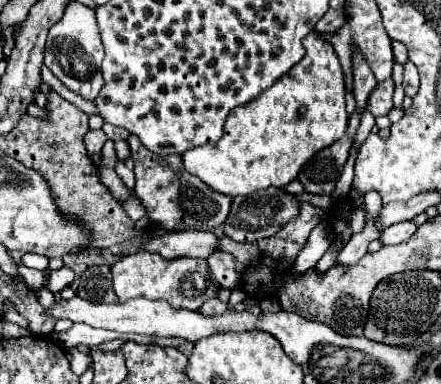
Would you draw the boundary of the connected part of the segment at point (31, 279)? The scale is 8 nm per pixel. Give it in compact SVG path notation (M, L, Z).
M21 262L18 263L18 271L23 276L28 288L37 291L43 287L45 278L44 272L28 268Z

